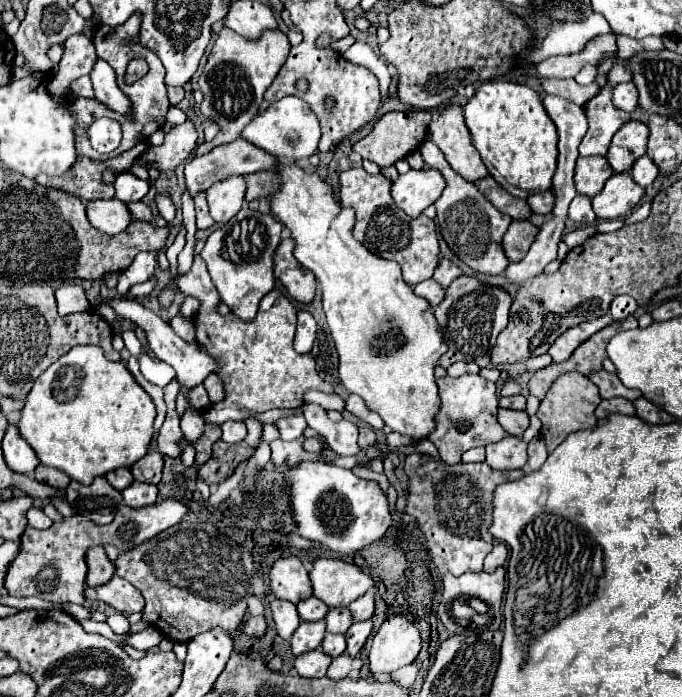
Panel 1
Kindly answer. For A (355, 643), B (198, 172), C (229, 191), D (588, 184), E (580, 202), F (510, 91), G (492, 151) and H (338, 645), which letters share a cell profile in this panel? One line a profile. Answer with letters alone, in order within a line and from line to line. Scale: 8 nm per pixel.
A
B
C
D
E
F G
H

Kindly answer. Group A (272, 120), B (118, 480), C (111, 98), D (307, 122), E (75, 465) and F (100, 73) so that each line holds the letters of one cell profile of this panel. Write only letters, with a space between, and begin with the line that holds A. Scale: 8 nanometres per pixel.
A D
B
C F
E

